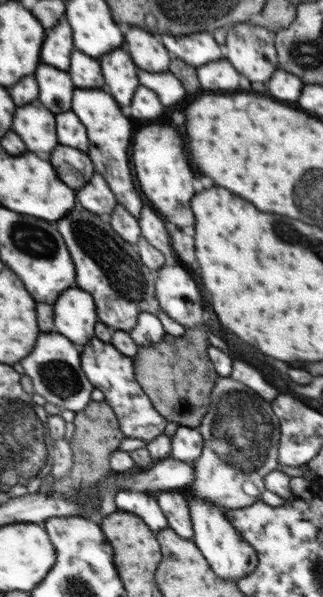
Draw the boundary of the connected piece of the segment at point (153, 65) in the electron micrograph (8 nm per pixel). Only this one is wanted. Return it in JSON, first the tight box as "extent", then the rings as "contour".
{"extent":[128,28,170,72],"contour":[[[130,28],[128,32],[128,54],[136,58],[136,66],[140,66],[146,72],[164,72],[168,70],[170,56],[166,48],[148,32],[140,28]]]}

